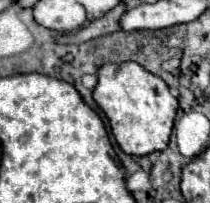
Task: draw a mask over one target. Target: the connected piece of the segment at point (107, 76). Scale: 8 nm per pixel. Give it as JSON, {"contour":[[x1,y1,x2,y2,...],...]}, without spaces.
{"contour":[[124,62,124,64,104,64,98,70,98,84,94,88,94,102,104,110,112,134,118,142,118,146,130,154,130,156,146,156,152,152,160,152,168,146,170,134,172,134,172,126,174,126,174,118,176,118,176,108,178,108,178,100,170,94,166,82,154,74,150,74,148,70,144,70,138,62]]}

